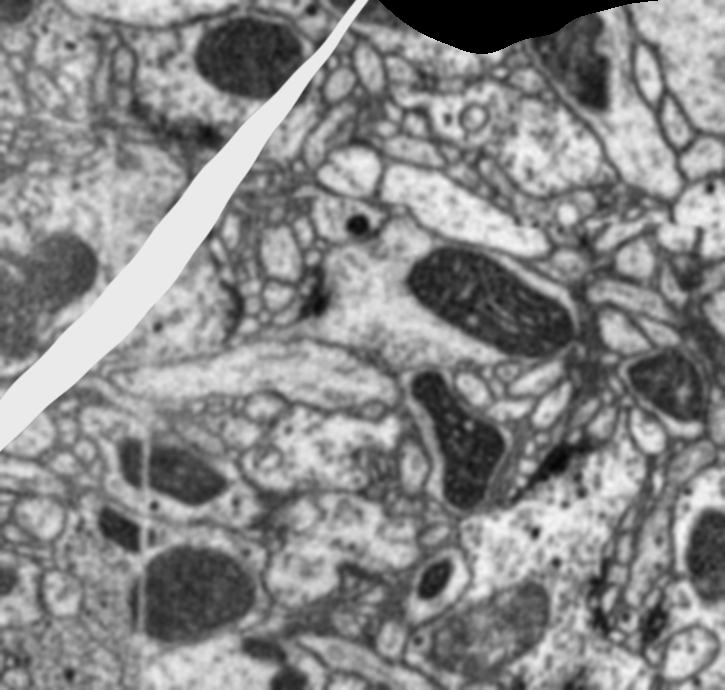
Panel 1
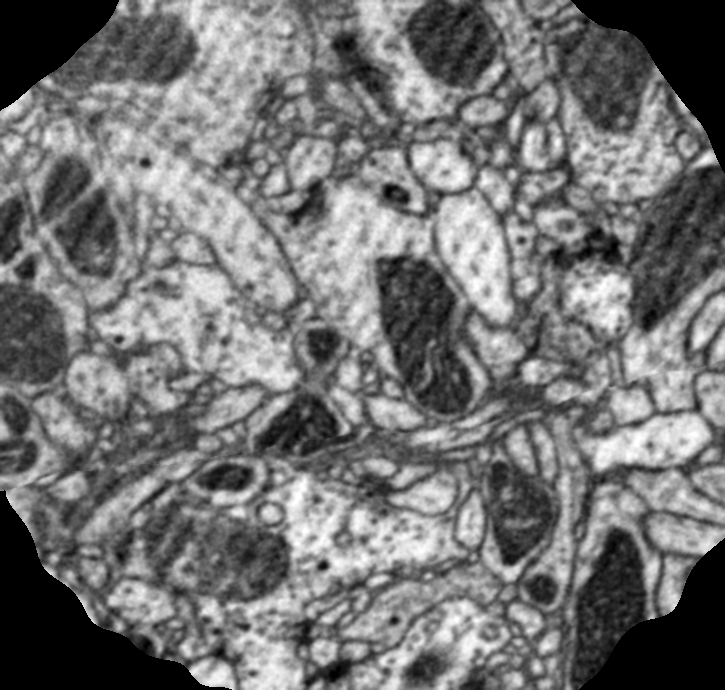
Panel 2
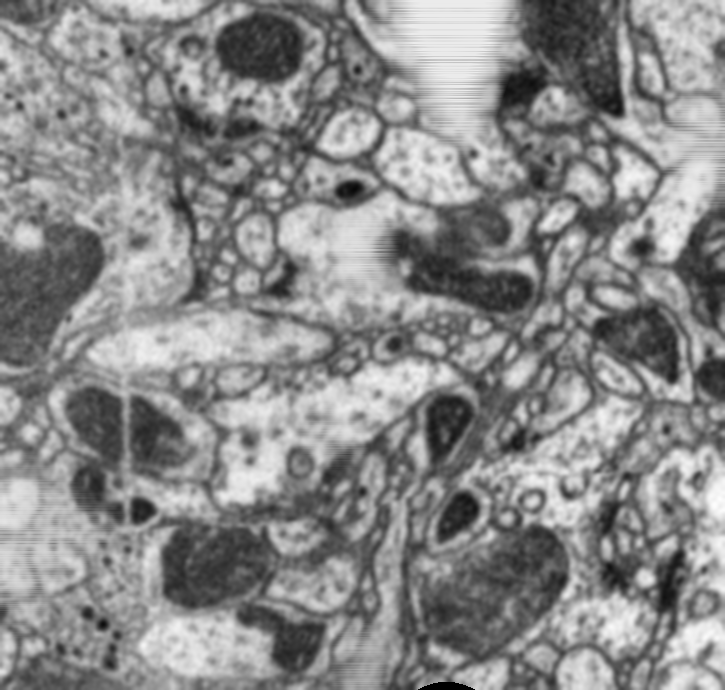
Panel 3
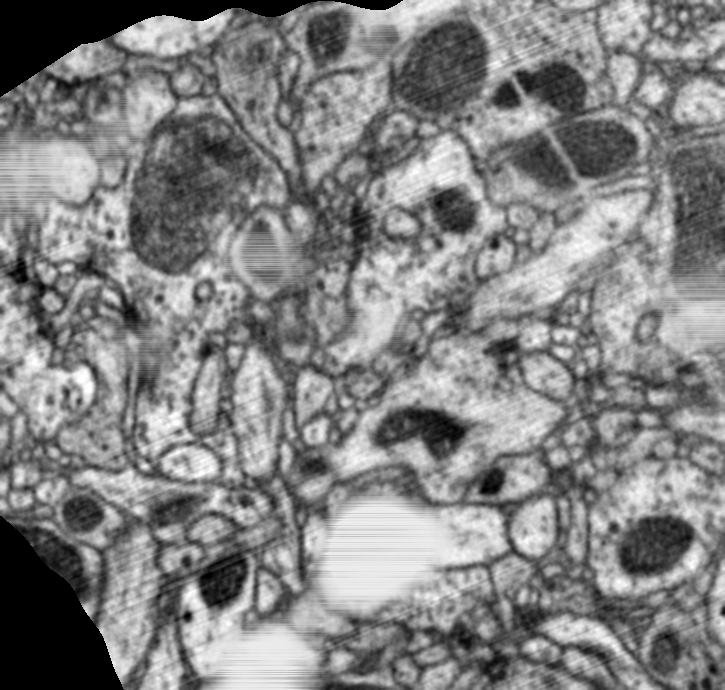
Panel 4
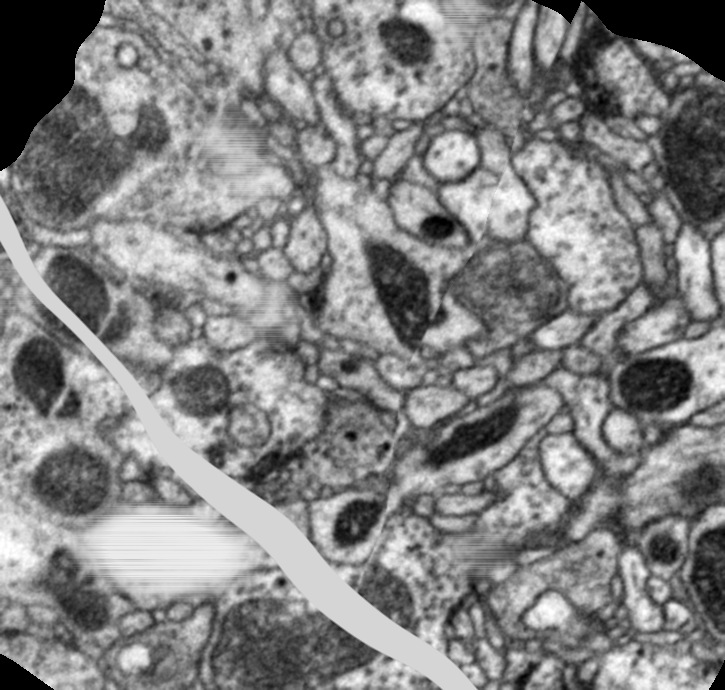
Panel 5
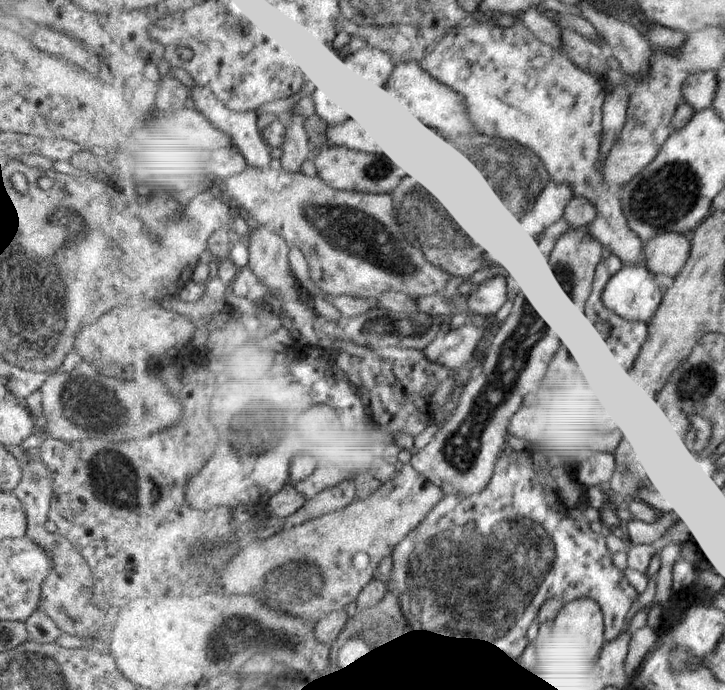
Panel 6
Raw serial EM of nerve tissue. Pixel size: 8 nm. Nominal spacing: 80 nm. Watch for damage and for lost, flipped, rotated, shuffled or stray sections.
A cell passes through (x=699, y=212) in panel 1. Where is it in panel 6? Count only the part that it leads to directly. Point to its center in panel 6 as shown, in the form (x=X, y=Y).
(x=677, y=192)

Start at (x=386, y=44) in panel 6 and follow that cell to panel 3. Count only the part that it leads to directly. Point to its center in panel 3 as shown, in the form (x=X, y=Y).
(x=396, y=109)

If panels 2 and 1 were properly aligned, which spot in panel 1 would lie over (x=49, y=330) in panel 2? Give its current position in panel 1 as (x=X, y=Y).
(x=217, y=564)

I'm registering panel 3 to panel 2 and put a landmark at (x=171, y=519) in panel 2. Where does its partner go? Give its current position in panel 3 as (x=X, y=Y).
(x=441, y=595)

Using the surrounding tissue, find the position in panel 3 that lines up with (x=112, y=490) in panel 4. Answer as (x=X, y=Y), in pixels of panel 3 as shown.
(x=684, y=383)

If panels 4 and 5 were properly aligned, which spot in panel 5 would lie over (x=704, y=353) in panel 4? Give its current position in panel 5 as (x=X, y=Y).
(x=214, y=100)

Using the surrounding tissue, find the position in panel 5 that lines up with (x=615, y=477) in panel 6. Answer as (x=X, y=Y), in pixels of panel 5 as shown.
(x=494, y=596)

